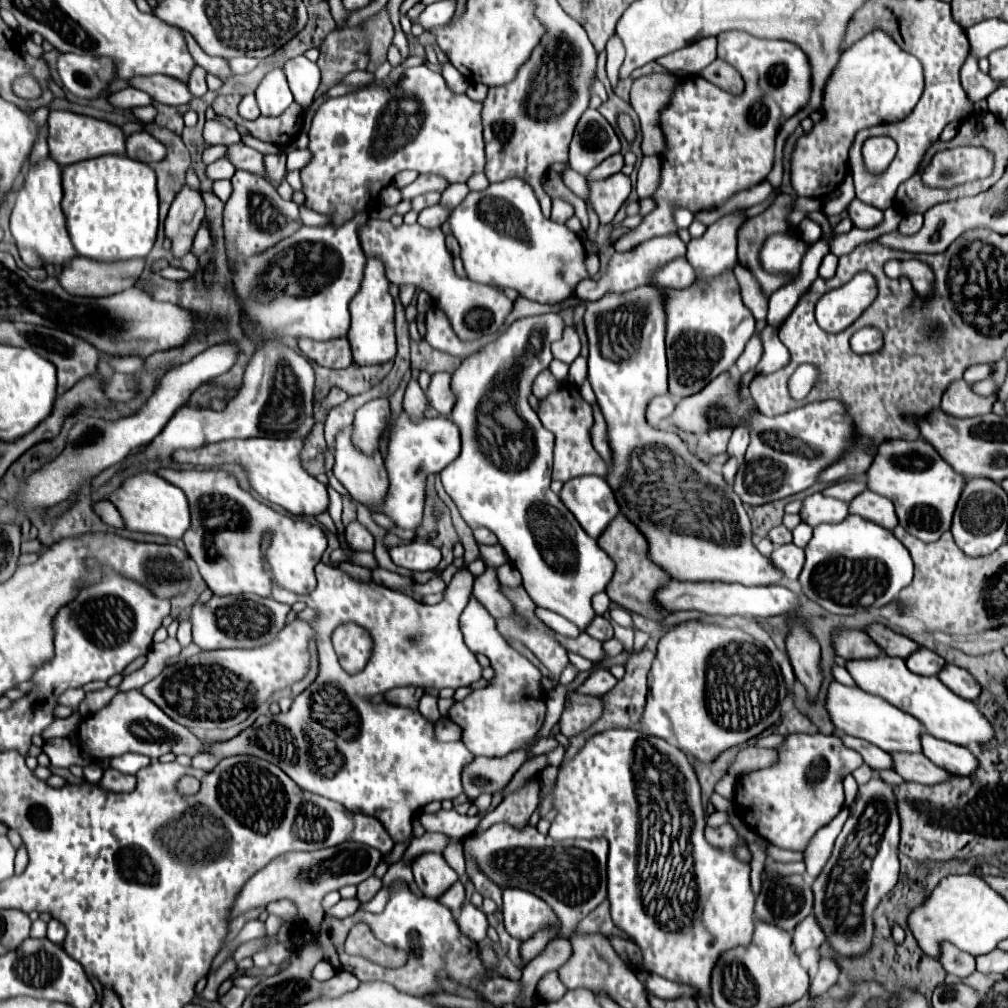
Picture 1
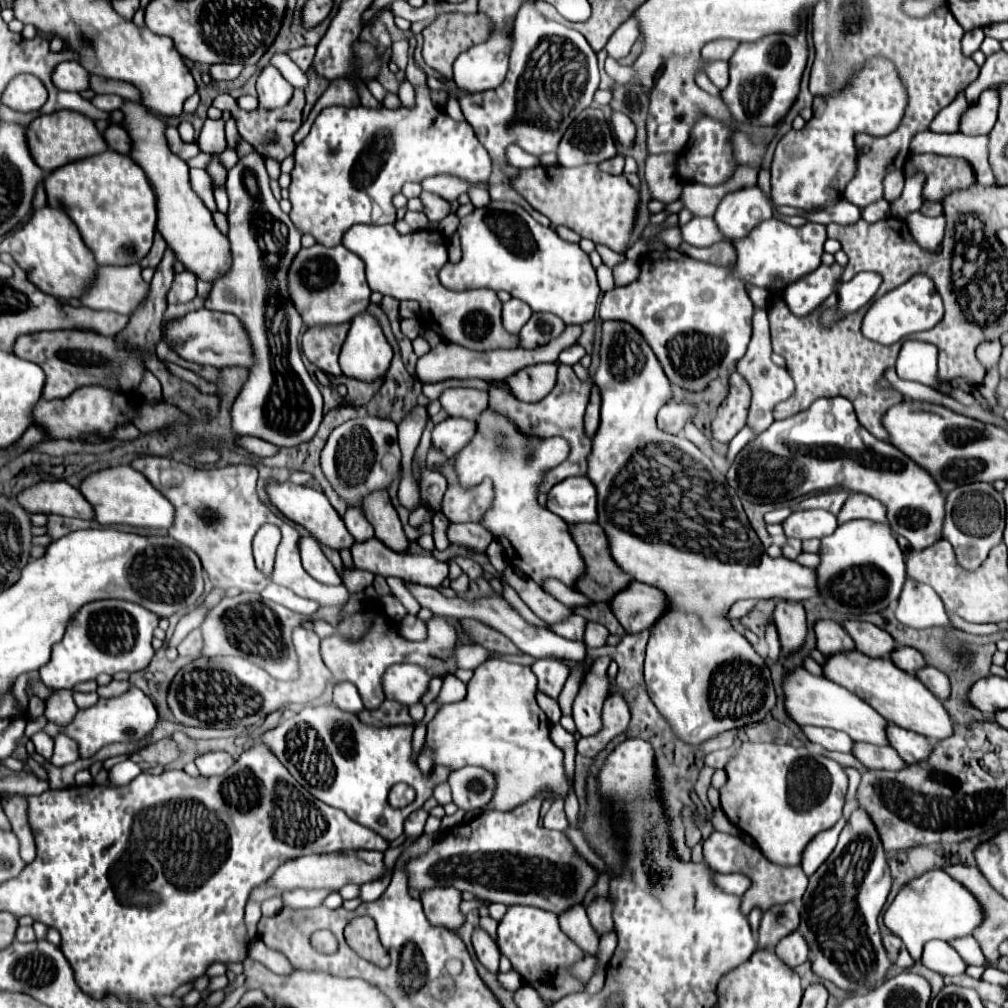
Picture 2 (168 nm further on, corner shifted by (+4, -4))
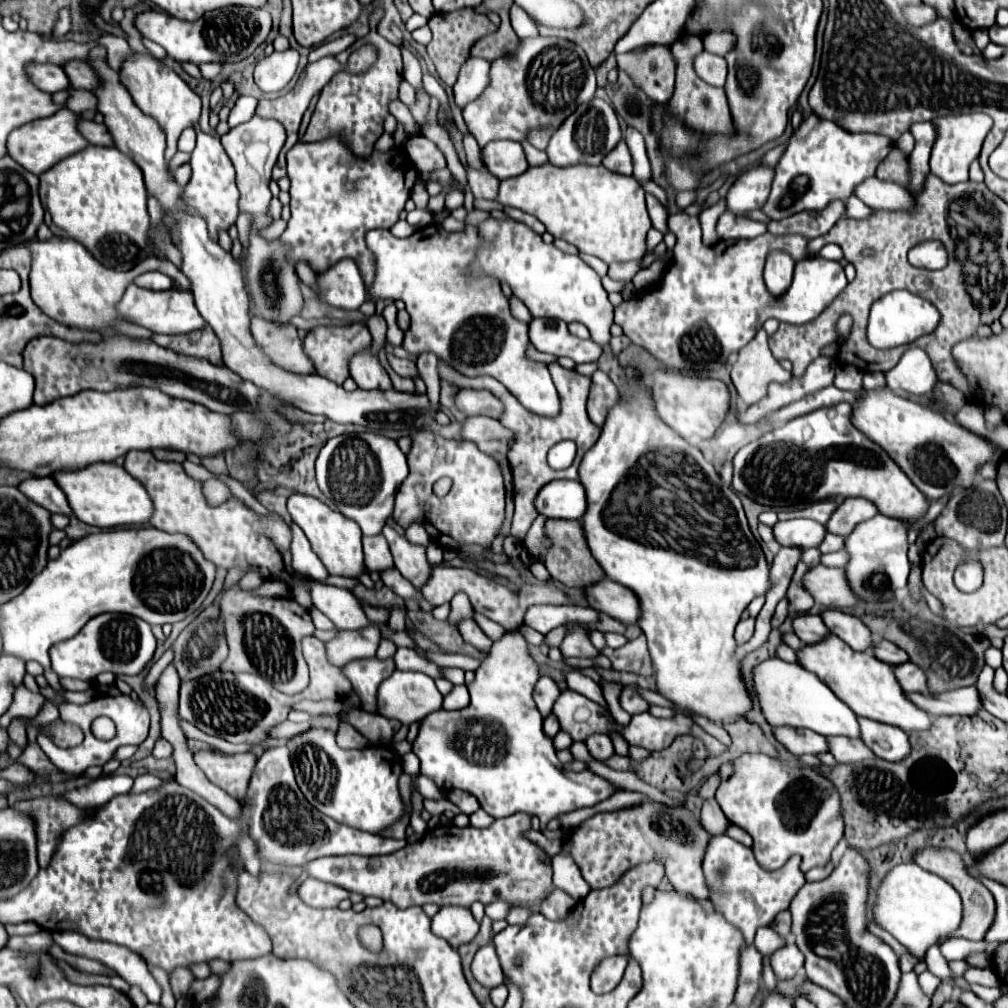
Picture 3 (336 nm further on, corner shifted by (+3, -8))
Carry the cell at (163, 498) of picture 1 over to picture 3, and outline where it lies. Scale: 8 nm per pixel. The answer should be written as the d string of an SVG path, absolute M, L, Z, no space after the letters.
M93 463L83 469L53 473L53 479L63 489L73 515L87 523L101 529L107 527L121 527L121 525L143 525L151 517L151 499L139 481L135 481L121 465L117 463Z

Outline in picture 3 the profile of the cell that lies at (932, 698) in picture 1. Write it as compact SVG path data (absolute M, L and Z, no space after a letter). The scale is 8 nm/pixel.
M827 635L823 641L815 645L805 645L797 651L797 663L803 665L805 669L813 671L819 675L819 679L831 687L831 691L857 715L887 723L893 727L903 729L905 733L919 731L919 729L929 729L931 725L931 715L915 707L903 693L901 685L895 681L893 667L879 661L873 653L869 651L853 651L845 641L841 641L837 635Z

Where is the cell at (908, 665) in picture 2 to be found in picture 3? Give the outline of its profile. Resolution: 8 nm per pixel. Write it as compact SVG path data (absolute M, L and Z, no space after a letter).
M879 639L873 643L873 655L879 661L889 663L889 665L899 665L899 663L909 661L909 657L907 657L907 653L903 653L903 649L899 649L897 645L893 645L891 641L885 641L885 639Z

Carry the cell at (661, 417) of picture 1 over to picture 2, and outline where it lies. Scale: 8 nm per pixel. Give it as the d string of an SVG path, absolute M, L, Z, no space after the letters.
M668 403L660 409L656 423L658 423L658 429L676 435L682 431L686 419L688 421L692 419L692 415L694 415L694 411L690 409L690 405L686 407L686 405L678 405L678 403Z

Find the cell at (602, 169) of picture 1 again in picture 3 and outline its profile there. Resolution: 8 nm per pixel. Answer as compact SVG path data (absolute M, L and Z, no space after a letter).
M621 139L617 143L617 147L603 159L603 165L609 169L609 171L615 171L615 173L623 173L623 175L631 175L633 173L633 157L629 153L629 147L627 143Z

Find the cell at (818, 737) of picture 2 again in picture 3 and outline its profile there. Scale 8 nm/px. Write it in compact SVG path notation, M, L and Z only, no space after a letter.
M773 727L773 737L793 755L803 753L823 753L827 751L827 741L823 735L813 733L809 729L793 729L793 727Z

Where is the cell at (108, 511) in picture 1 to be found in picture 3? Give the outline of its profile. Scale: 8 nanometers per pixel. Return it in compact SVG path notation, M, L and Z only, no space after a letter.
M29 477L19 483L19 491L25 493L37 505L45 505L45 509L49 509L51 513L73 515L65 499L65 493L59 489L59 485L51 477L41 477L41 479Z

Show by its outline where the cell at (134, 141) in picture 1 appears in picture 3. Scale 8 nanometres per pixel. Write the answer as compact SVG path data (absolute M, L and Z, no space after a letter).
M81 119L77 123L77 129L91 145L103 145L103 147L113 145L113 139L111 139L111 135L109 135L109 131L107 131L107 127L103 123Z

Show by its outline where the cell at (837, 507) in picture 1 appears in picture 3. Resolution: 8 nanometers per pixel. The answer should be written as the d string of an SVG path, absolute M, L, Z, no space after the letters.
M789 519L773 525L773 537L781 547L819 547L825 533L825 525L819 525L811 519Z

